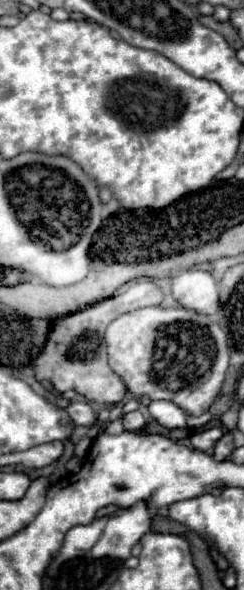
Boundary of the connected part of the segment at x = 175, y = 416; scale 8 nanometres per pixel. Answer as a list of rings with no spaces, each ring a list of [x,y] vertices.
[[[151,401],[149,413],[159,425],[163,425],[167,429],[185,427],[185,421],[187,421],[185,411],[181,407],[177,407],[175,403],[171,403],[171,401]]]

